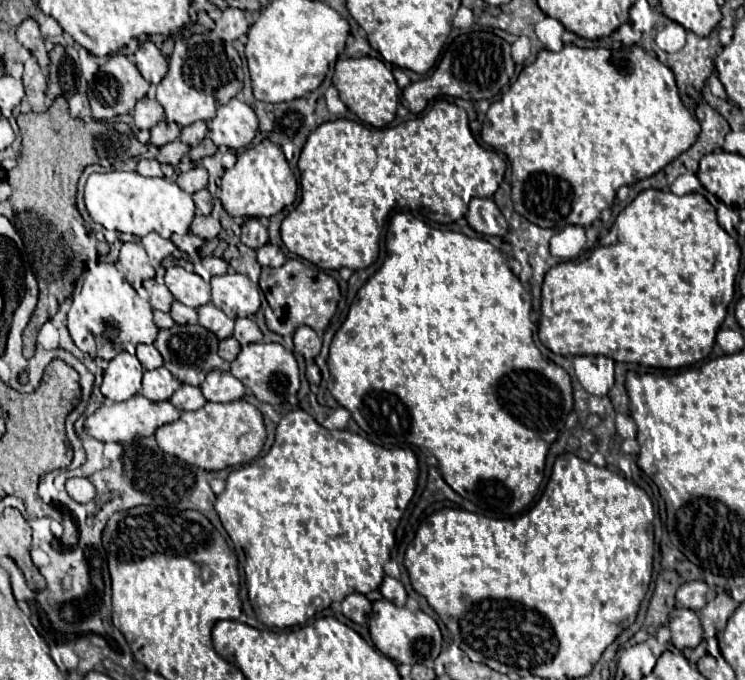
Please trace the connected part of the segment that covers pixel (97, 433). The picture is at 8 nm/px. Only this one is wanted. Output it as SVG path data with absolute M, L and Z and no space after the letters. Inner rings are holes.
M134 395L122 403L102 403L100 409L96 409L92 415L86 417L84 429L88 435L92 435L94 439L98 439L102 443L108 443L108 441L126 443L126 441L132 441L134 437L150 437L150 435L154 435L154 431L160 425L172 423L178 417L180 417L180 411L174 409L174 405L170 405L170 401L156 403L142 395Z

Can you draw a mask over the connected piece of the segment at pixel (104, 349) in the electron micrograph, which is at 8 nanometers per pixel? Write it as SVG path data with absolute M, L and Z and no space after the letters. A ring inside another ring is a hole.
M92 263L84 271L84 285L78 297L72 299L68 311L68 331L76 347L90 357L114 359L120 351L134 353L138 343L154 343L158 327L152 321L152 307L140 299L134 287L122 277L112 263Z

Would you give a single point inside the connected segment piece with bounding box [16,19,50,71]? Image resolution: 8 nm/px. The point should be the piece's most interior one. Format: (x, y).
(28, 34)

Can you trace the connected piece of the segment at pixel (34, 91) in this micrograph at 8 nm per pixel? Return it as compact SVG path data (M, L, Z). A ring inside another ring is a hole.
M30 57L24 61L24 87L26 87L26 101L30 103L32 111L42 113L50 107L50 99L46 97L46 75L38 67L36 59Z

